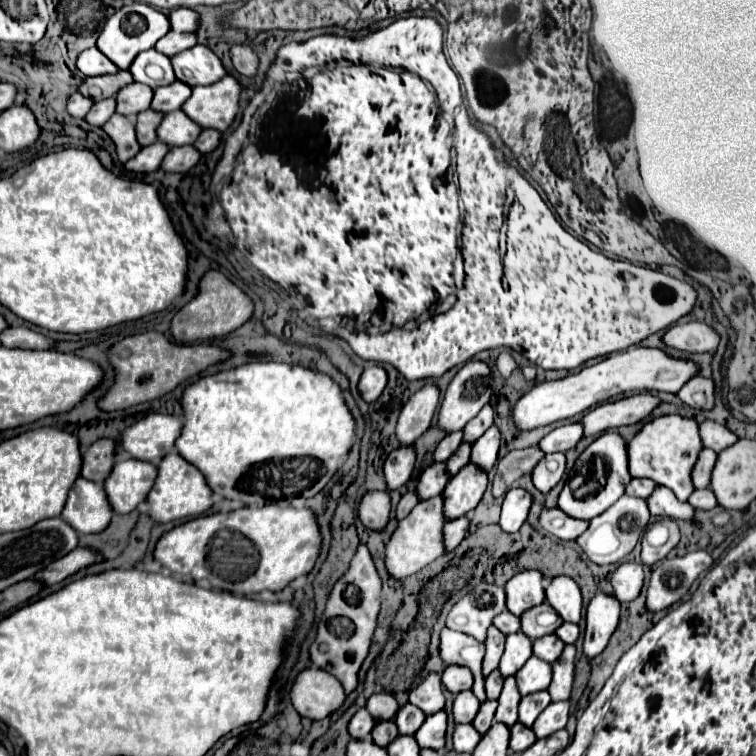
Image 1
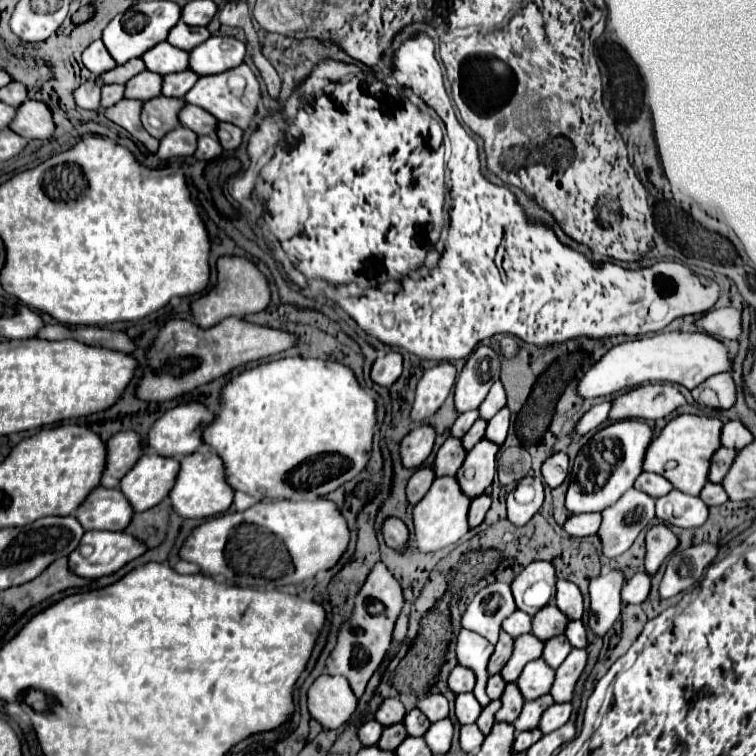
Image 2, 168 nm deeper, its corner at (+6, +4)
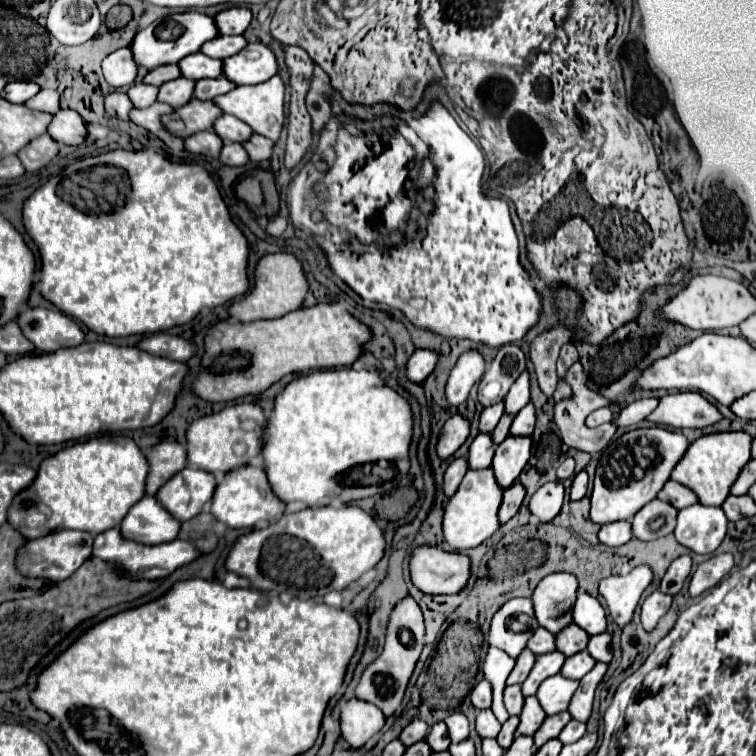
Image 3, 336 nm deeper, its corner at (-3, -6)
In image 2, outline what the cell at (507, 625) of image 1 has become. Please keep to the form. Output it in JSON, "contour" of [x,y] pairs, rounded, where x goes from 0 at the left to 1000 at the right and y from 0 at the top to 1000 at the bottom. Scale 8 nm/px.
{"contour":[[[683,807],[683,810],[675,812],[672,817],[667,817],[664,833],[667,833],[669,839],[675,839],[677,844],[683,844],[683,841],[688,841],[688,839],[696,839],[696,836],[701,836],[701,815],[693,812],[693,810],[688,810],[688,807]]]}

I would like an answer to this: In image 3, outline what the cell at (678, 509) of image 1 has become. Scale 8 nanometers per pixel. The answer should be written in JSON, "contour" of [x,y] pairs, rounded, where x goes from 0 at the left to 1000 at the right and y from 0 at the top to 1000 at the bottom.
{"contour":[[[917,667],[898,677],[893,709],[914,730],[943,733],[962,706],[962,693],[964,688],[954,672]]]}

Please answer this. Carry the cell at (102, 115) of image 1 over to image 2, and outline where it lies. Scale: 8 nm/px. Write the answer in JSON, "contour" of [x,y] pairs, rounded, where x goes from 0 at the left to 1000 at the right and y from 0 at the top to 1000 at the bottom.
{"contour":[[[140,111],[140,114],[135,114],[135,132],[132,132],[132,143],[135,146],[140,146],[140,143],[146,143],[146,140],[151,140],[153,135],[159,135],[161,132],[161,124],[164,122],[164,114],[159,114],[159,111]]]}

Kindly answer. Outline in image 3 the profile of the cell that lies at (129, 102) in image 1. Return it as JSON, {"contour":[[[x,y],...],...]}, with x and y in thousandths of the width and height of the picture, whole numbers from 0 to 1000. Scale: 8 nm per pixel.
{"contour":[[[234,103],[229,108],[218,108],[210,116],[210,132],[226,138],[229,143],[239,143],[250,132],[255,132],[255,122],[258,122],[258,106]]]}

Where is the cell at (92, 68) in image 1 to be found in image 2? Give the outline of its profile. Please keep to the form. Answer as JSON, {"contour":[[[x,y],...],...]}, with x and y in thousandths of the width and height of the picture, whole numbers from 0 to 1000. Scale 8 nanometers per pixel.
{"contour":[[[127,53],[122,56],[111,69],[108,69],[108,82],[111,87],[124,95],[127,101],[132,101],[135,95],[143,95],[153,87],[153,82],[148,79],[148,74],[143,71],[143,66],[138,63],[135,53]]]}

